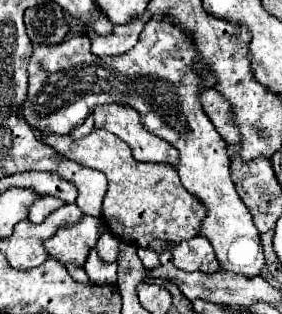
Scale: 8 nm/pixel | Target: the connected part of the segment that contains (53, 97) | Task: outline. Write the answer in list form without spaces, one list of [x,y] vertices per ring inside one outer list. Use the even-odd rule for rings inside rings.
[[[151,18],[139,36],[139,42],[133,46],[133,50],[125,54],[97,58],[95,54],[91,54],[89,46],[91,42],[87,36],[73,36],[61,44],[39,46],[33,50],[29,60],[29,94],[27,102],[23,104],[23,118],[31,124],[31,128],[39,132],[49,130],[53,134],[69,134],[73,128],[85,122],[85,118],[93,112],[95,106],[115,102],[135,108],[141,114],[141,124],[145,124],[151,134],[163,138],[179,150],[177,172],[181,184],[207,208],[207,218],[201,224],[199,234],[205,236],[215,248],[221,268],[227,272],[239,272],[247,278],[257,276],[265,266],[259,232],[245,204],[239,200],[235,184],[231,182],[227,144],[221,140],[219,132],[213,128],[209,116],[201,106],[199,92],[201,88],[213,88],[213,82],[205,82],[203,78],[197,78],[197,74],[193,74],[193,66],[189,66],[189,62],[193,62],[193,42],[185,38],[185,30],[181,30],[181,26],[165,22],[163,18]]]

